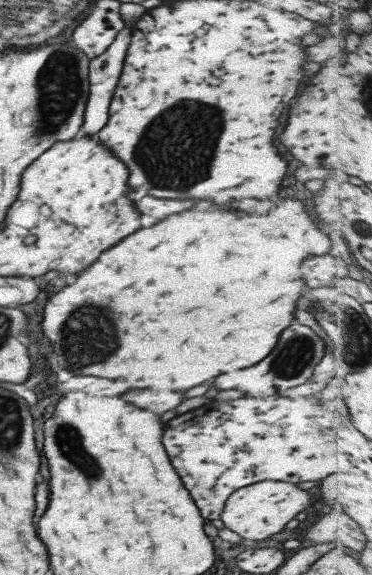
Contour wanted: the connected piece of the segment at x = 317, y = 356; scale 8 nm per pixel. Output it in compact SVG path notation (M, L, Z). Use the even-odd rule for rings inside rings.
M294 321L282 331L276 349L264 361L244 367L244 369L224 371L222 379L220 379L220 375L214 379L215 389L210 389L206 395L214 397L220 391L237 389L250 393L252 397L260 397L260 395L274 395L274 393L286 391L290 387L298 387L308 381L310 375L314 373L315 367L324 357L325 351L324 340L307 325Z

